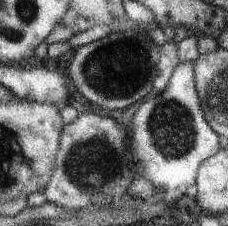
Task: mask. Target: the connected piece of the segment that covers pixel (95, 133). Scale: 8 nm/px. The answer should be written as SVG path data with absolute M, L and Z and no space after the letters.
M82 114L65 125L56 169L43 192L46 200L66 209L83 210L91 205L113 205L122 197L131 197L130 187L137 176L129 138L129 128L115 118L99 114Z

